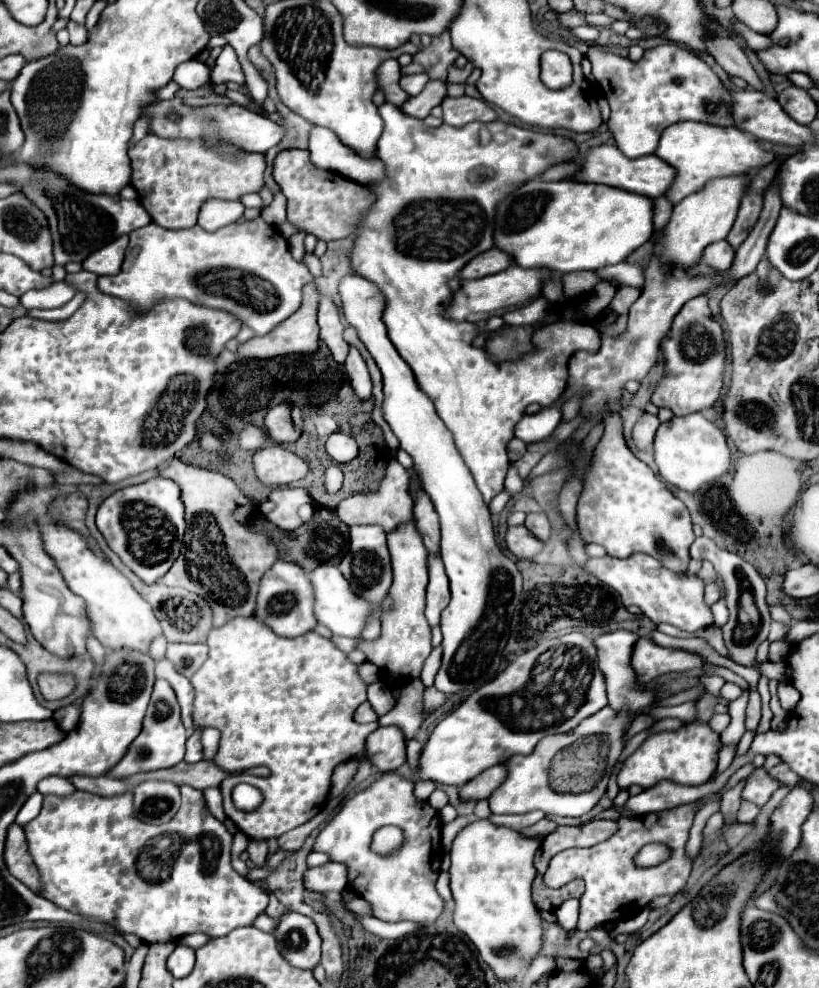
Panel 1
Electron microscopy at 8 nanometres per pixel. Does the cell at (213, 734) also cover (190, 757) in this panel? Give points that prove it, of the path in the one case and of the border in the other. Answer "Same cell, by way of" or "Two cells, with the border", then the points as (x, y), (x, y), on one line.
Two cells, with the border (201, 727), (200, 740), (203, 746), (203, 760)

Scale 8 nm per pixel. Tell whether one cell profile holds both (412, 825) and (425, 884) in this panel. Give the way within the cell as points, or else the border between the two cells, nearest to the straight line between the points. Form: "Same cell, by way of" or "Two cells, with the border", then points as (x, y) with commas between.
Same cell, by way of (413, 855)

